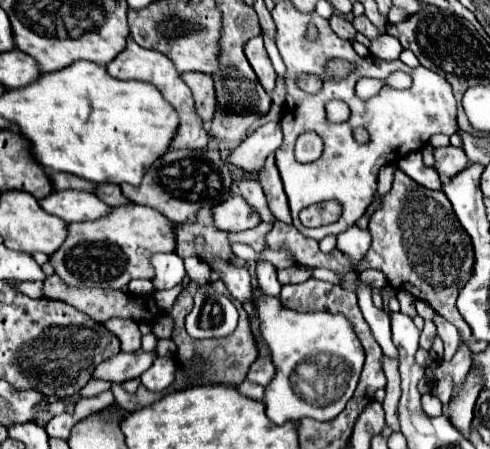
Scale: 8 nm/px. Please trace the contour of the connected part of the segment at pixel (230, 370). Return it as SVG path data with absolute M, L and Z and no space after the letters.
M194 284L182 292L174 304L174 308L170 310L170 316L174 318L174 344L178 346L176 350L176 360L180 364L190 364L192 358L200 358L202 364L198 364L198 372L200 372L200 378L204 382L222 382L222 384L230 384L230 386L238 386L246 380L246 374L248 374L248 368L250 364L258 358L258 348L256 348L256 340L252 336L252 330L250 330L250 322L248 322L248 316L244 312L244 308L240 306L238 312L240 312L240 322L238 322L238 328L236 332L232 332L230 336L226 338L212 338L212 340L194 340L186 334L186 328L184 328L184 318L188 316L188 312L192 310L192 296L194 296Z

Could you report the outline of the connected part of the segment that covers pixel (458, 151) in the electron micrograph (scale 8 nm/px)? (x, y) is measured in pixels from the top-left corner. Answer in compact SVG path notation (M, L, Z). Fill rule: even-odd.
M446 146L446 148L434 148L434 170L446 178L454 178L454 174L460 174L470 166L468 156L462 148Z

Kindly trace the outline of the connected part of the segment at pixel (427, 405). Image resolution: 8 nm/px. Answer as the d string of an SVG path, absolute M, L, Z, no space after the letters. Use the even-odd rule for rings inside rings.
M424 394L422 396L422 408L424 408L424 412L428 416L440 416L442 410L444 410L442 402L436 396L432 396L432 394Z

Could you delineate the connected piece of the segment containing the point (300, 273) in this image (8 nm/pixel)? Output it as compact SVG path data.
M292 266L278 270L278 282L280 284L300 284L306 282L312 276L312 268L306 266Z

